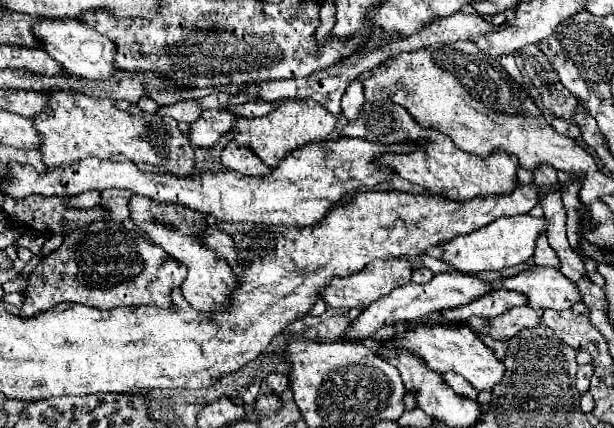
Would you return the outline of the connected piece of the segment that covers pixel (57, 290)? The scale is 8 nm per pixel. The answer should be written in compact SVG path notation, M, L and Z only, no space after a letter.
M101 220L89 224L85 230L73 230L65 236L63 244L51 252L49 256L43 256L39 264L33 268L33 272L27 276L29 284L23 292L23 316L35 316L39 312L45 312L61 302L77 302L93 308L115 308L115 306L157 306L157 308L169 308L171 292L173 288L179 288L187 276L187 268L171 258L163 248L151 244L147 238L143 238L135 230L127 230L123 224L113 220Z

